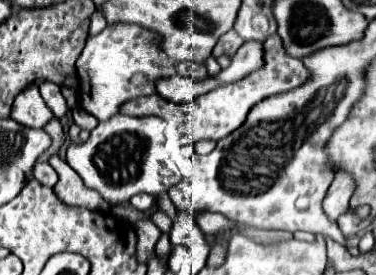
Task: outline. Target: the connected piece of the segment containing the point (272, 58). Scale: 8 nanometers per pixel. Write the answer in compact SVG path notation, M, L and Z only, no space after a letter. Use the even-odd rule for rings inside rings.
M279 35L267 37L267 41L263 41L261 45L265 51L265 65L237 83L215 89L203 97L197 97L191 103L173 103L173 101L167 101L167 99L155 97L155 95L137 97L137 99L123 103L119 113L121 115L135 115L135 117L145 117L145 115L161 117L167 121L167 135L171 135L171 139L183 139L181 141L183 145L195 143L199 139L219 141L243 125L249 109L255 103L263 101L265 97L275 95L275 93L283 93L283 91L289 91L293 87L299 87L309 75L301 61L295 61L293 57L287 57L283 53L283 45L279 41Z

